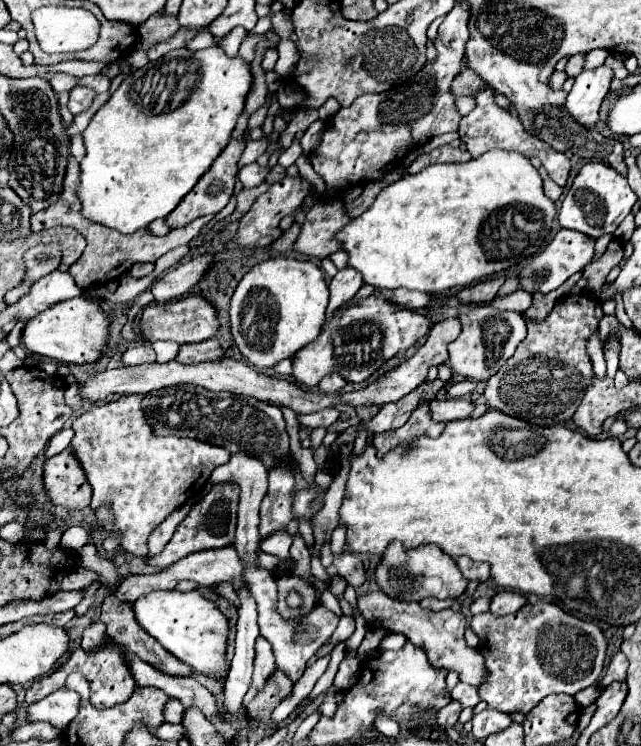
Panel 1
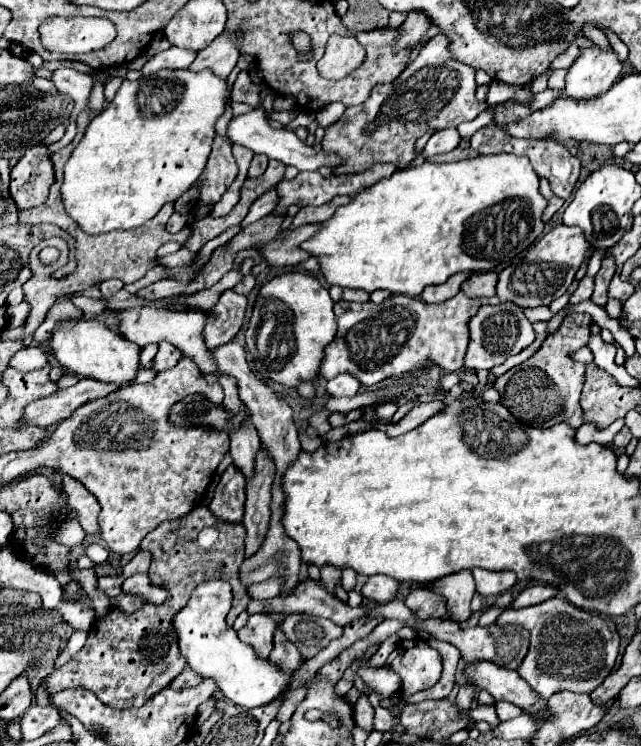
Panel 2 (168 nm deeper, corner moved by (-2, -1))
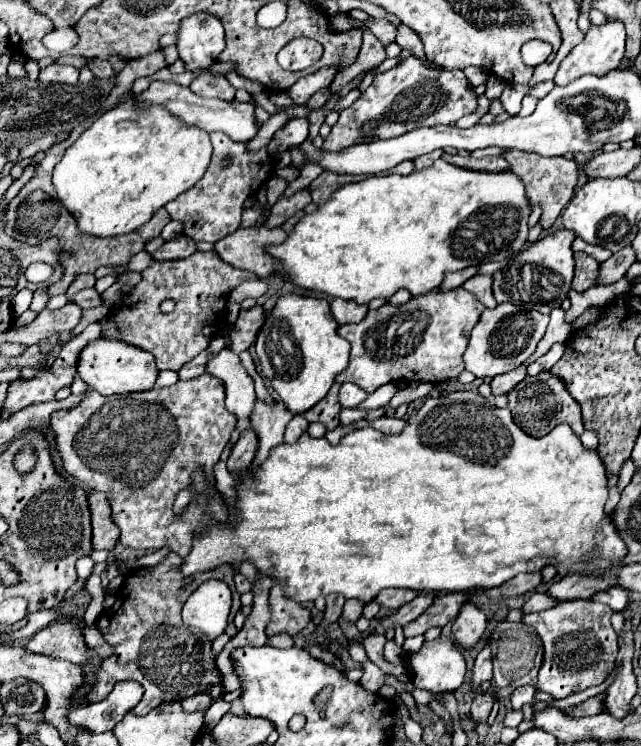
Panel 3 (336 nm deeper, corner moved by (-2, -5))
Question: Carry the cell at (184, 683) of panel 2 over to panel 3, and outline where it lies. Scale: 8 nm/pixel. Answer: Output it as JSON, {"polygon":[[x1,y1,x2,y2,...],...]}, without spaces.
{"polygon":[[195,694,187,700,181,702,185,712,195,712,195,710,207,710,211,706,211,696,209,694]]}

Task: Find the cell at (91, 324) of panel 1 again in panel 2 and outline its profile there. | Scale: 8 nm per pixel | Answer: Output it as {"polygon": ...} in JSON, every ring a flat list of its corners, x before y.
{"polygon":[[75,318,75,320,59,322,49,338,49,346,57,362,65,370,81,378,95,378,101,382,125,384,125,382,133,382,139,370,141,348,131,340,125,340,123,336,109,330,97,318]]}

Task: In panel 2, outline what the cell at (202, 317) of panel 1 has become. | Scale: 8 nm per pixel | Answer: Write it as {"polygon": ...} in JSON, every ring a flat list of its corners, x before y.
{"polygon":[[225,290,219,296,213,310,207,312,207,324,203,328,203,340,207,340,207,348,213,350,235,338,245,318,245,306,247,298,235,290]]}

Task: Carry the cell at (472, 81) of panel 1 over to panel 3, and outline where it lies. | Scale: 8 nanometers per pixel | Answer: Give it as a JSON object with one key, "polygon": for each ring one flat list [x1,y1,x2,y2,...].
{"polygon":[[491,74,488,77,484,95,489,100,499,99,506,86,507,82,505,80,495,76,494,74]]}

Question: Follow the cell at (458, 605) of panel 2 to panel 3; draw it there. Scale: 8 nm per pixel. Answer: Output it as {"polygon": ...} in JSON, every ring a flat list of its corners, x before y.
{"polygon":[[465,602,459,616,453,622,453,638,465,650,471,650,481,640,485,628,487,628,485,614,473,602]]}

